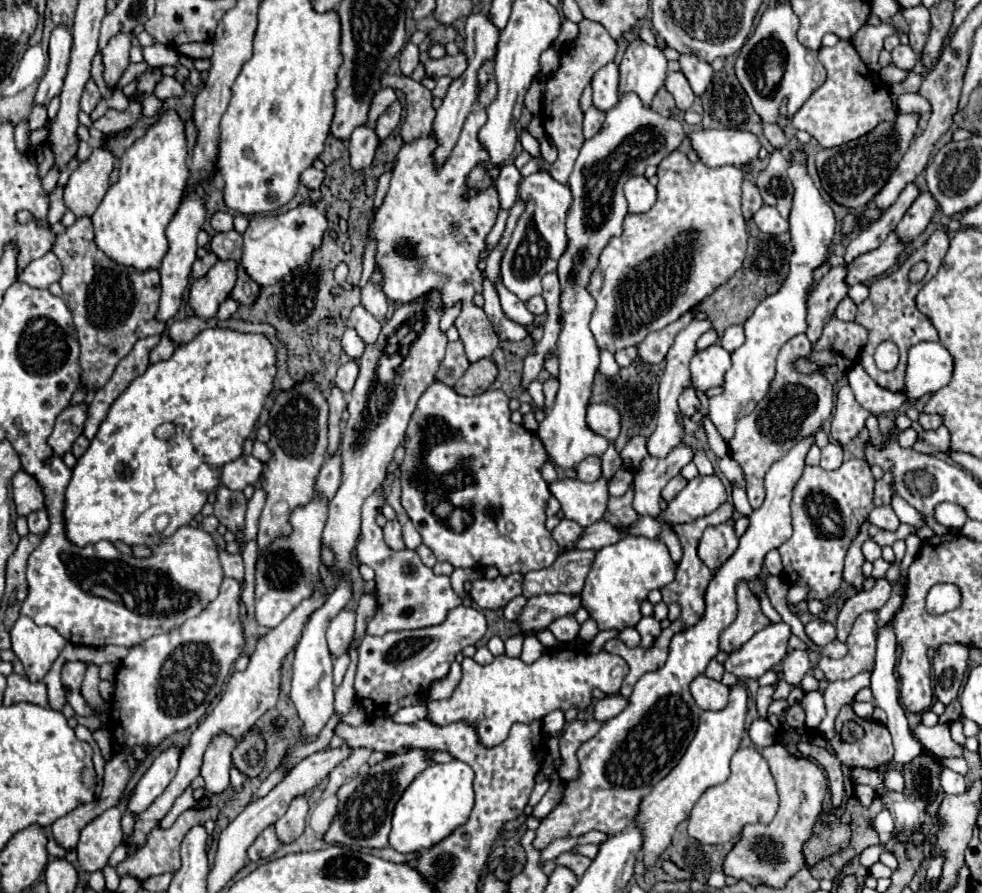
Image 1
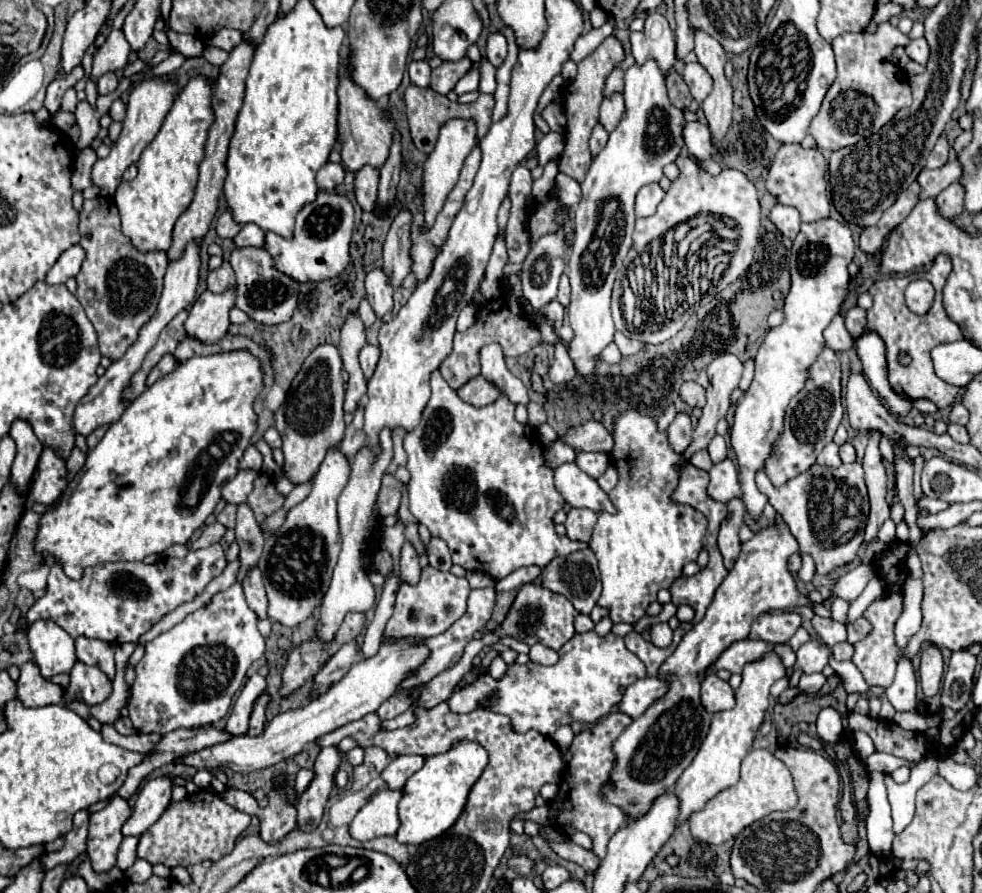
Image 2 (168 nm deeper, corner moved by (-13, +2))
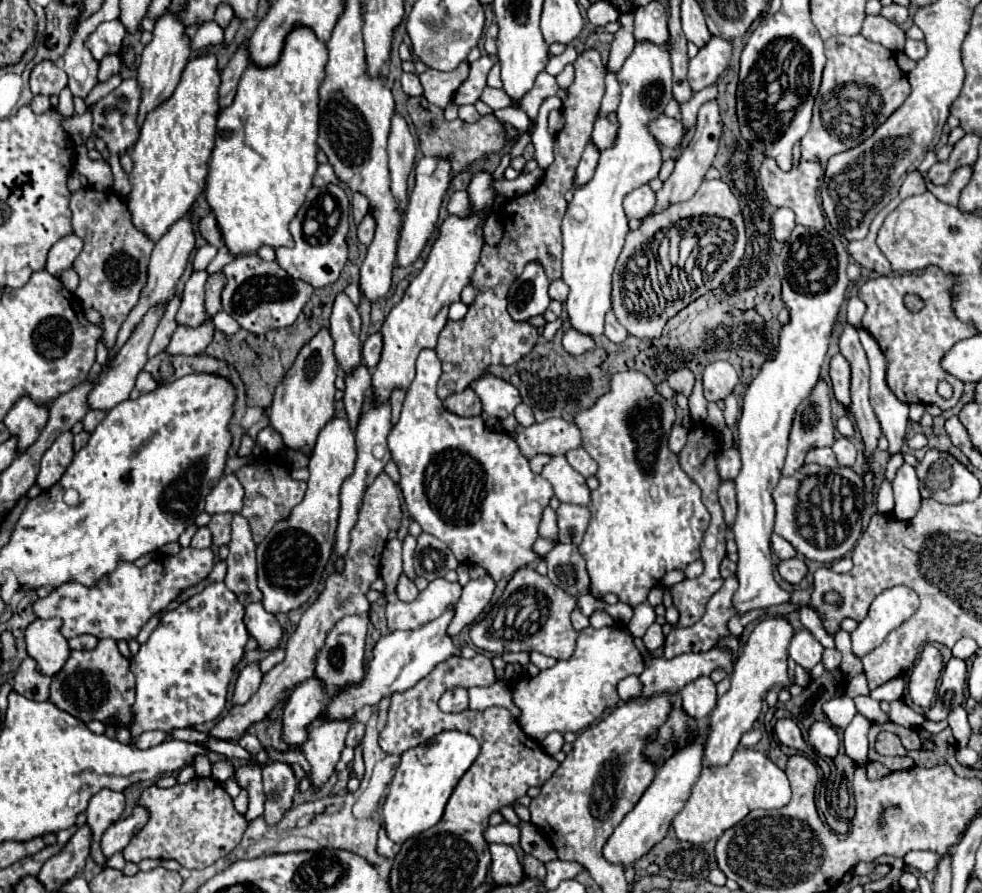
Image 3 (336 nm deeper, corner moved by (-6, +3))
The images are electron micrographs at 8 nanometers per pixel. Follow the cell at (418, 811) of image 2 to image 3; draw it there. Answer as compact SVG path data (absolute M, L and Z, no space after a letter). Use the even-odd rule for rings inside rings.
M458 730L440 732L426 744L418 744L416 748L406 750L384 802L384 830L388 838L396 844L402 844L408 838L438 824L454 786L472 766L478 752L480 744L470 734Z

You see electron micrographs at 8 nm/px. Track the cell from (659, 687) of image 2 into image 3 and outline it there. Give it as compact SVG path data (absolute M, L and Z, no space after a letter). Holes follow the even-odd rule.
M634 638L634 643L638 650L640 650L642 656L644 656L644 672L640 674L640 680L644 684L644 690L642 690L642 698L648 698L652 694L658 694L658 692L670 692L670 694L678 694L686 684L690 684L692 680L700 678L700 676L710 676L712 670L716 668L724 668L726 672L732 672L732 654L730 652L724 652L720 648L712 648L708 652L688 652L688 654L680 654L672 660L666 660L666 658L650 658L647 649L645 648L641 638Z

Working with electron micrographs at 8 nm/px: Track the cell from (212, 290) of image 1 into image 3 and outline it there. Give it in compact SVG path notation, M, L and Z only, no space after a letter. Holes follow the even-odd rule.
M208 318L206 324L202 324L200 328L188 328L188 326L178 326L178 330L174 332L166 354L170 356L196 356L202 354L204 348L212 342L214 336L214 326L212 320Z

